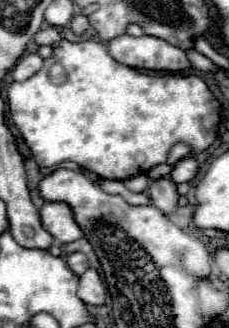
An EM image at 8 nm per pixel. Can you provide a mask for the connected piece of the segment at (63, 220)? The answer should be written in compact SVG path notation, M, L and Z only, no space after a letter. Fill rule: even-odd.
M46 202L40 208L40 218L44 228L62 244L84 238L80 226L74 222L74 214L70 214L70 206L64 202Z

